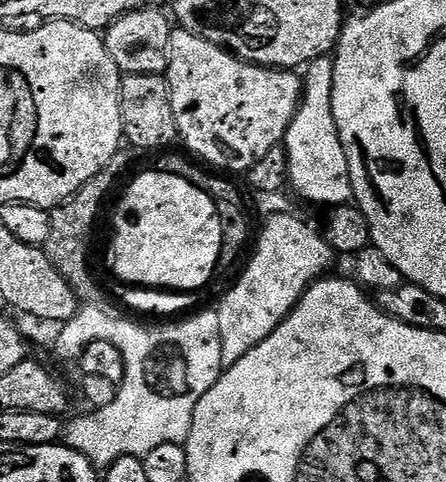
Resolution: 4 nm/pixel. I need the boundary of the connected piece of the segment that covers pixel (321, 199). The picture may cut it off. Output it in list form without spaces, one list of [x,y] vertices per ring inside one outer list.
[[[325,58],[322,60],[313,60],[311,64],[307,65],[306,73],[303,77],[304,82],[304,95],[300,101],[300,109],[296,111],[296,117],[294,122],[290,126],[287,136],[284,138],[283,146],[288,151],[289,160],[289,176],[290,188],[297,192],[304,200],[309,200],[312,204],[328,204],[327,206],[335,206],[337,204],[346,204],[353,199],[352,194],[352,179],[350,178],[350,166],[346,162],[346,150],[342,146],[340,141],[340,135],[338,134],[338,126],[334,122],[334,114],[332,113],[332,87],[334,86],[334,63],[331,59]]]

